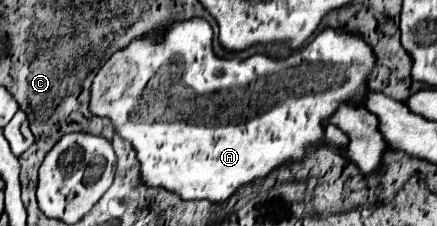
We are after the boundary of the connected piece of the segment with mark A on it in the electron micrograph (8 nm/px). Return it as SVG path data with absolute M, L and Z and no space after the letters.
M191 18L191 20L185 20L185 22L177 20L177 22L169 22L167 26L161 26L157 30L145 32L141 38L135 38L129 46L117 50L115 56L111 56L101 66L101 70L97 72L97 76L91 84L89 110L91 110L91 114L95 114L99 118L109 118L113 122L115 132L125 142L129 142L133 146L133 150L137 152L139 180L141 180L143 186L165 188L165 190L177 194L183 200L201 200L203 198L203 200L221 204L221 202L229 200L241 186L269 176L279 166L299 162L313 150L319 150L319 148L331 148L331 150L337 150L337 152L345 150L347 140L349 140L347 134L341 132L335 124L323 126L323 122L329 120L341 104L365 106L365 100L367 100L367 94L369 94L367 84L369 84L369 76L371 76L375 64L377 64L377 58L375 58L373 46L367 44L363 34L359 34L359 32L339 32L339 30L333 30L331 26L327 26L305 48L295 50L285 58L273 58L273 56L267 56L267 54L253 54L245 60L239 60L239 58L221 58L213 52L213 28L207 20L203 20L203 18Z

